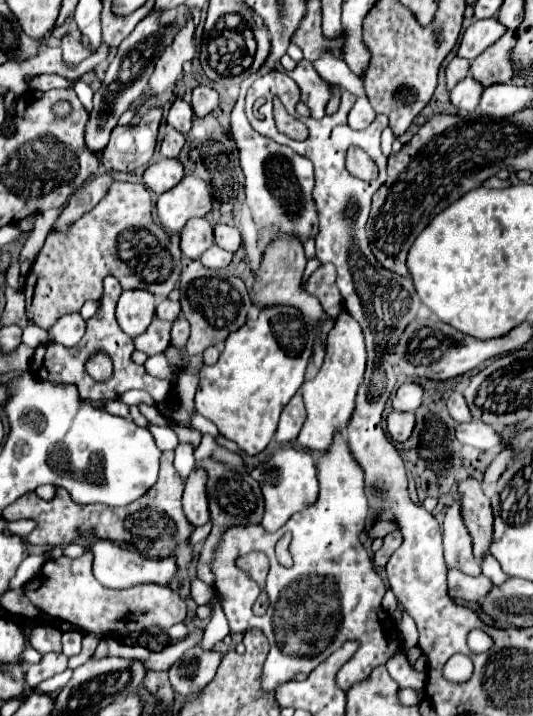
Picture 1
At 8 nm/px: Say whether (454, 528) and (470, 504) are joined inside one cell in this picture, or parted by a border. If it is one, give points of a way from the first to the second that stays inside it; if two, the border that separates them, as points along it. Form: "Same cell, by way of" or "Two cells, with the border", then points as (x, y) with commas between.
Two cells, with the border (456, 498), (460, 499), (461, 516), (464, 518), (465, 526), (472, 538), (473, 554), (479, 560)

